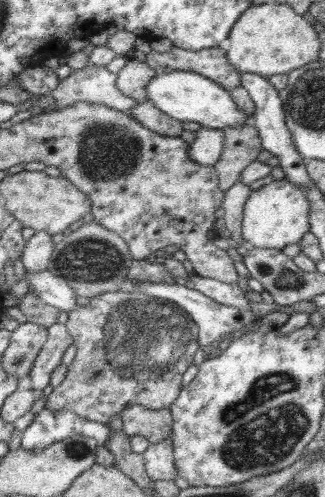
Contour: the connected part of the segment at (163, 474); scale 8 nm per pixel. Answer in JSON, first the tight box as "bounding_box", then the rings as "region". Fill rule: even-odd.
{"bounding_box":[142,440,178,481],"region":[[[163,440],[156,444],[151,444],[148,450],[142,453],[145,470],[153,481],[174,481],[178,477],[178,470],[174,466],[173,446],[169,440]]]}

